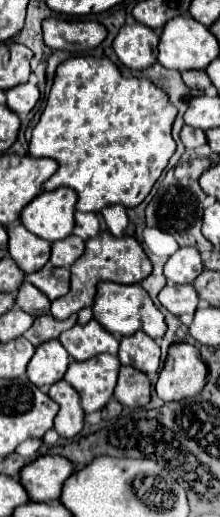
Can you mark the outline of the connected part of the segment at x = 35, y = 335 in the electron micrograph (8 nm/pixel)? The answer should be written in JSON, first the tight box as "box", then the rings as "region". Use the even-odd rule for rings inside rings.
{"box":[24,314,76,346],"region":[[[46,314],[46,316],[38,316],[36,320],[34,320],[34,324],[24,332],[24,338],[26,340],[30,340],[34,346],[40,346],[42,342],[46,342],[46,340],[54,340],[54,338],[58,338],[64,330],[68,330],[68,328],[72,328],[74,324],[76,324],[76,314],[72,314],[70,318],[66,318],[66,320],[56,320],[54,316],[50,316],[50,314]]]}

